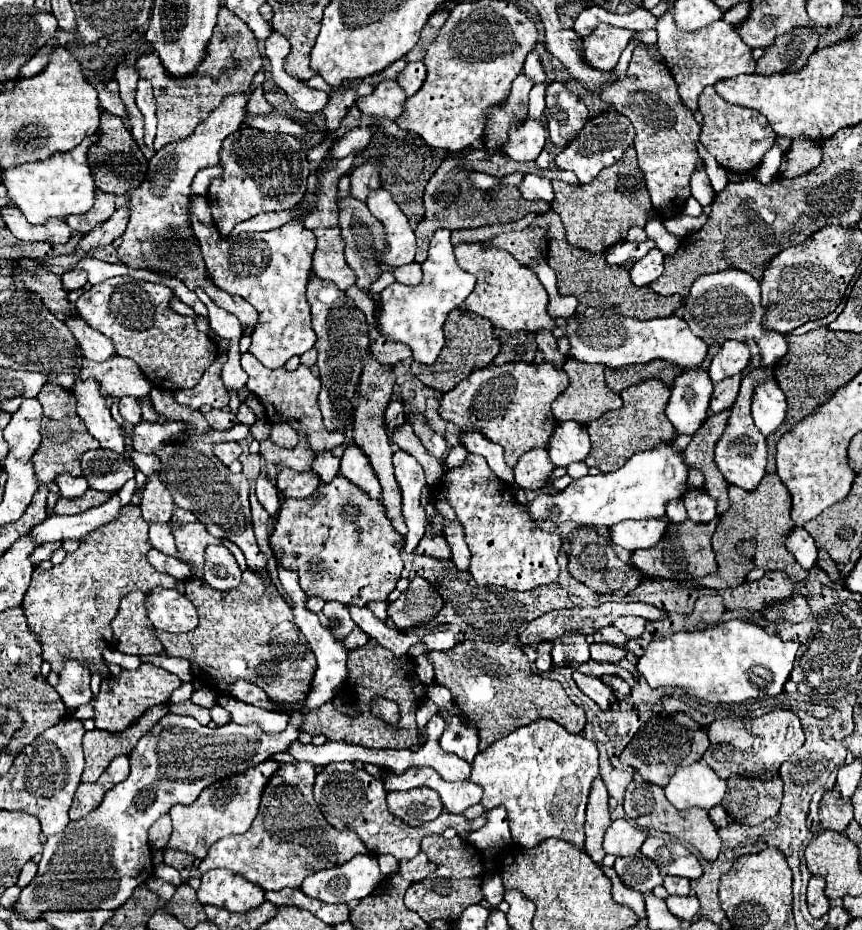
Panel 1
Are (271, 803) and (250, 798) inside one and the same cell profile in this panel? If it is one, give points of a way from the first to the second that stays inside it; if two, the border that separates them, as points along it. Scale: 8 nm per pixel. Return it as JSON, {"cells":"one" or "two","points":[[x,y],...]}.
{"cells":"two","points":[[217,842],[231,835],[246,833],[251,828],[253,821],[257,818],[266,784],[269,784],[271,777],[276,774],[282,764]]}

